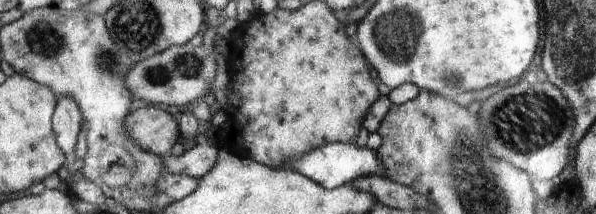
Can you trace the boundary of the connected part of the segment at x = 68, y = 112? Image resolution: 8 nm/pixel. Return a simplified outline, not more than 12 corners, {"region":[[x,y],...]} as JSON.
{"region":[[58,99],[53,116],[57,143],[74,153],[82,130],[78,100]]}

